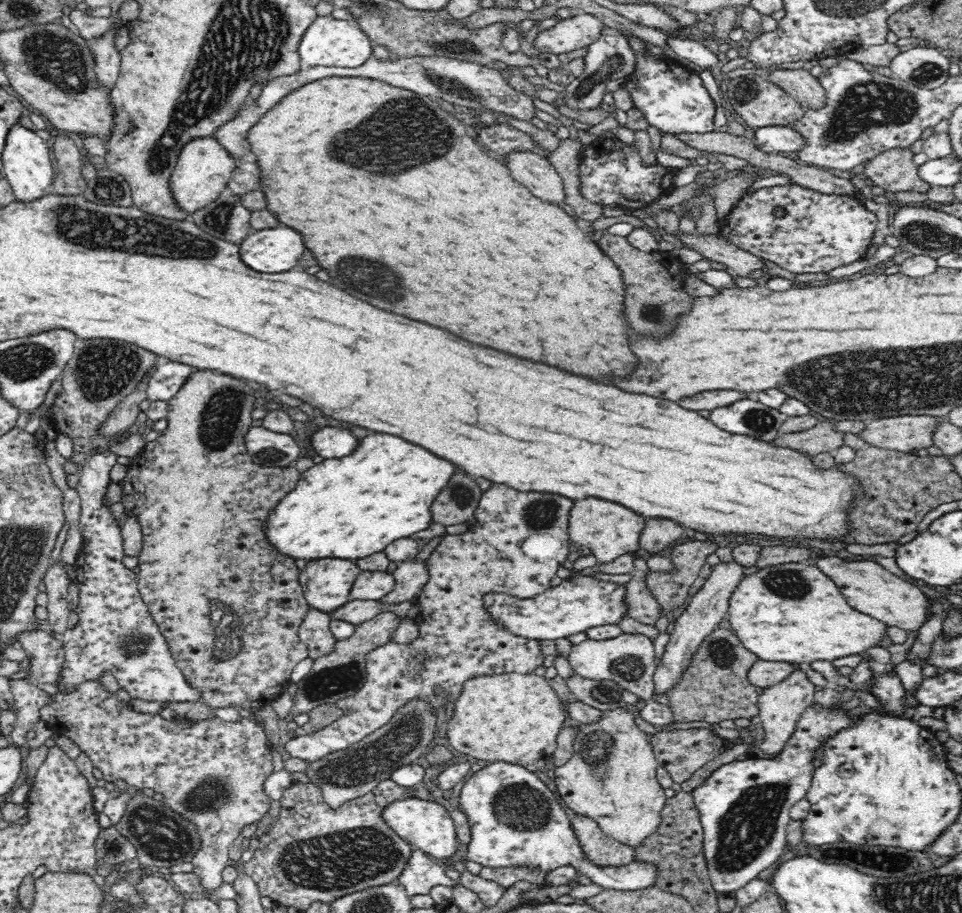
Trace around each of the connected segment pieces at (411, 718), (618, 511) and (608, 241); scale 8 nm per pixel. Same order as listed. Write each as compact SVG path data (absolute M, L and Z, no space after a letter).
M412 698L396 710L388 724L380 726L344 750L336 750L322 756L320 760L308 762L302 772L308 782L320 787L322 800L330 808L338 808L348 800L368 794L380 781L390 779L391 772L416 760L426 750L426 746L432 744L436 720L436 710L429 705L427 698Z
M584 498L574 502L570 512L567 533L577 546L586 546L597 558L598 563L612 562L623 554L633 553L639 548L639 538L644 530L646 517L600 498Z
M603 232L595 236L594 241L602 249L611 261L620 269L622 280L626 286L626 298L624 298L624 314L630 328L634 328L640 334L654 334L662 336L674 330L674 320L680 314L686 314L690 310L693 297L683 289L683 277L686 269L678 258L670 251L644 252L630 245L626 237L612 235Z

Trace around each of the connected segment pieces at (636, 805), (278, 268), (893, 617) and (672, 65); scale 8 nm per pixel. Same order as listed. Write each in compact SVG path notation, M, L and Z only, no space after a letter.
M625 705L602 711L596 722L575 725L572 758L564 766L550 770L570 810L592 818L604 834L630 847L636 847L654 832L667 799L656 779L659 764L649 734L638 727L637 715L638 707L632 710Z
M292 228L253 230L238 246L240 258L256 272L286 272L304 254L304 242Z
M818 558L816 566L830 576L830 580L840 588L846 602L868 616L879 620L888 626L897 626L902 630L918 630L926 622L928 611L928 599L920 590L920 587L913 582L905 581L901 577L890 573L874 561L844 560L844 558Z
M627 36L627 40L634 53L634 72L622 86L632 98L633 106L644 113L649 124L664 134L712 132L715 128L714 102L702 79L676 62L652 54L640 38Z

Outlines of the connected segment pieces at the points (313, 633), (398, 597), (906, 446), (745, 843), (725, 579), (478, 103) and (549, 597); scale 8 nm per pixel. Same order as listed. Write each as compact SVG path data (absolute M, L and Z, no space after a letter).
M311 607L298 628L298 636L309 652L310 658L324 656L334 650L337 640L330 631L330 615Z
M409 560L398 563L393 577L394 588L378 600L382 604L400 604L416 597L428 578L426 562Z
M926 415L877 418L866 422L865 430L858 436L874 447L908 453L932 446L933 431L938 420L943 419L946 417Z
M810 705L803 710L796 730L774 758L752 756L723 764L702 784L690 791L702 825L707 874L717 894L729 895L736 892L742 886L757 879L760 872L766 870L785 852L786 828L791 820L790 807L804 799L810 788L814 771L812 760L820 752L820 746L826 742L826 738L850 726L860 715L862 713L859 710L850 710L849 714L846 714L846 710L838 710L836 707Z
M733 558L726 562L720 561L712 566L710 576L706 578L702 588L690 598L683 613L675 620L674 627L670 629L670 642L668 642L663 658L653 674L655 692L664 694L668 688L672 688L672 684L682 676L682 670L686 670L686 666L690 664L694 650L698 650L710 632L717 629L722 618L726 618L730 594L745 577L745 568L746 566L738 564Z
M372 55L362 66L356 68L313 66L306 71L298 71L296 74L271 80L266 86L262 87L262 94L257 102L258 106L256 106L256 103L246 100L246 104L239 110L238 118L233 118L230 122L218 127L213 132L213 137L217 138L231 156L235 160L239 159L240 162L244 152L244 140L247 140L244 134L246 134L246 130L250 126L254 126L254 122L258 122L258 118L262 118L272 106L276 106L292 90L328 77L374 78L374 80L381 80L392 84L392 86L411 90L422 96L443 98L453 105L498 113L506 117L507 120L516 118L531 123L532 119L536 117L536 107L534 107L532 98L514 88L506 79L504 73L490 66L437 56L400 57L390 58L387 61L378 61Z
M589 576L563 579L562 583L532 598L522 599L506 593L488 593L483 603L492 623L500 625L519 638L530 640L558 640L585 632L595 626L616 624L626 616L625 585L594 580Z

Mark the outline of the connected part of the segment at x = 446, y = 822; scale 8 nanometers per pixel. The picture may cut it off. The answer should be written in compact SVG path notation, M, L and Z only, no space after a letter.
M412 796L400 798L390 802L382 810L381 817L398 837L432 858L454 858L460 852L458 839L456 839L456 833L454 833L452 817L448 815L446 808L436 801L423 800Z

